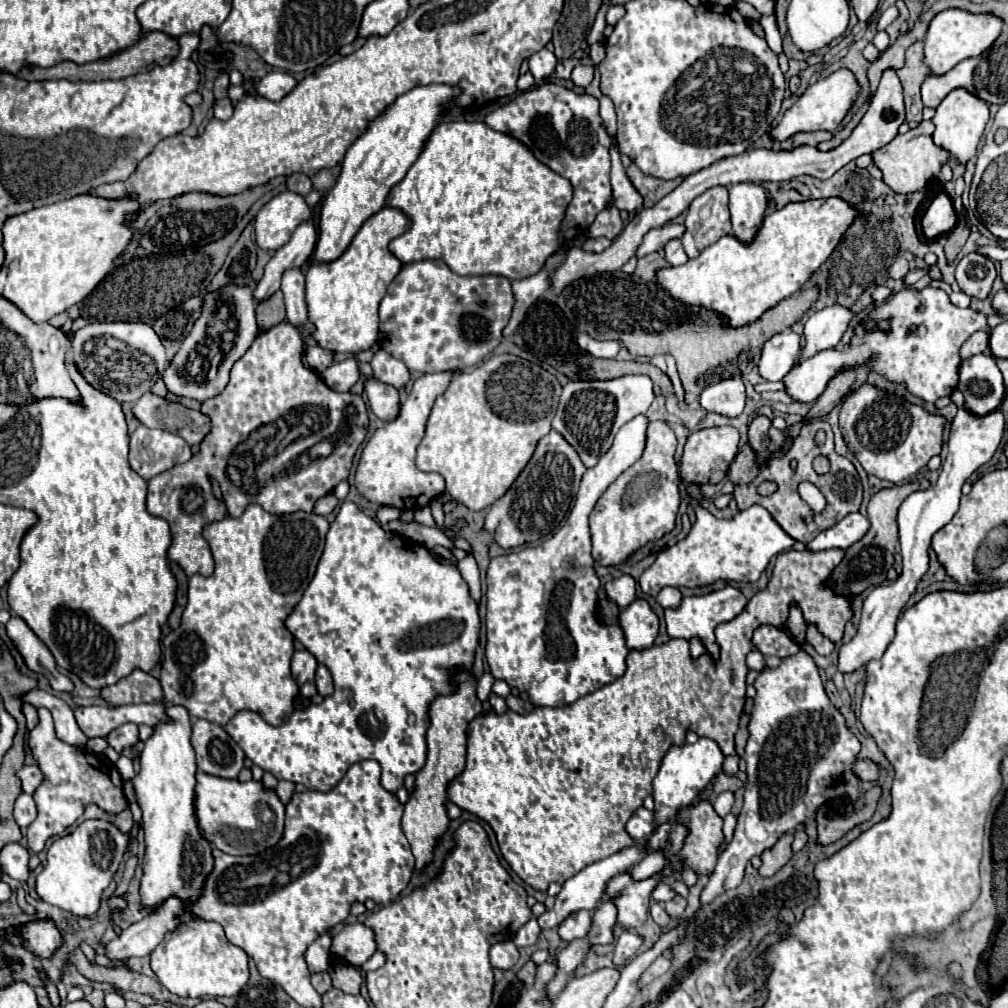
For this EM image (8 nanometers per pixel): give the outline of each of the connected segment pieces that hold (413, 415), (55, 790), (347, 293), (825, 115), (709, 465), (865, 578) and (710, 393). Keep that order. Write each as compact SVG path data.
M434 372L424 374L414 382L414 388L408 400L402 404L400 414L396 420L386 422L382 428L374 432L368 440L366 448L362 450L354 484L358 492L378 506L396 506L400 510L416 510L430 504L438 494L444 492L444 478L436 472L422 472L416 466L416 448L424 438L424 428L432 410L432 404L444 388L448 388L450 380L458 374L456 372Z
M38 708L38 724L28 734L28 746L36 764L44 772L44 780L40 788L36 788L34 792L38 816L28 826L28 846L32 852L38 854L50 836L62 834L62 830L66 830L72 822L76 822L76 818L82 816L82 810L92 802L114 814L126 806L126 798L122 792L122 778L114 768L114 764L108 758L104 758L102 762L98 754L92 754L86 748L72 748L70 744L64 744L56 736L52 716L46 708Z
M382 208L370 216L348 250L330 264L312 262L306 272L308 314L316 328L316 342L332 352L362 352L378 340L378 304L388 284L400 272L402 262L388 250L388 244L410 230L412 222L398 208Z
M838 70L828 78L822 78L806 88L806 92L778 118L778 122L770 128L770 138L776 142L784 142L792 138L796 132L812 132L812 130L828 130L836 132L852 102L858 96L858 84L850 70Z
M732 426L702 428L690 432L684 444L684 454L680 460L680 476L688 484L718 484L726 478L728 468L738 452L738 432Z
M914 480L902 486L892 486L892 488L882 488L880 492L876 492L870 502L868 502L868 520L870 520L870 530L866 532L866 536L852 544L852 548L846 550L844 560L836 566L832 580L828 582L828 586L836 592L836 594L844 594L844 596L858 596L862 594L866 588L870 586L880 586L882 582L886 582L886 572L892 568L894 564L894 554L896 554L896 546L898 546L898 524L896 524L896 512L900 508L900 504L906 500L906 496L910 496L914 490L924 490L928 488L930 482L928 480Z
M740 378L720 380L700 394L700 406L706 412L718 412L730 418L738 416L744 410L744 400L746 392Z

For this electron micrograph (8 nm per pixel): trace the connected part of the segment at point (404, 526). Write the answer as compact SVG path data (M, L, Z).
M392 520L392 522L386 522L382 524L384 530L388 532L400 532L420 544L424 544L428 550L436 548L436 546L444 546L444 548L452 548L452 542L448 536L444 536L444 532L436 530L436 528L428 528L428 526L422 526L418 522L400 522L400 520Z

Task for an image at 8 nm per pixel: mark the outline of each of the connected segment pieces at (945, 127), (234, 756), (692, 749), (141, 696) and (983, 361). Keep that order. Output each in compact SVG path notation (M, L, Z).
M954 88L936 108L932 122L936 124L934 142L946 148L962 164L966 164L976 154L976 146L984 134L984 128L988 122L988 104L978 96L972 96L972 92L968 92L966 88Z
M196 720L192 726L192 746L196 750L196 764L202 772L220 776L220 778L236 778L244 768L244 752L242 748L224 732L222 726Z
M698 738L696 744L682 744L682 746L672 746L668 754L664 756L660 770L654 778L654 810L656 810L656 822L666 822L672 820L678 812L678 808L688 806L712 784L712 780L722 774L722 764L724 764L724 754L720 746L712 738Z
M134 670L128 678L120 680L118 684L104 688L102 698L112 702L114 706L158 702L162 698L162 688L160 688L160 682L150 674Z
M976 354L968 360L962 360L958 376L960 380L956 390L964 394L966 406L972 414L984 416L1000 406L1006 388L992 356Z

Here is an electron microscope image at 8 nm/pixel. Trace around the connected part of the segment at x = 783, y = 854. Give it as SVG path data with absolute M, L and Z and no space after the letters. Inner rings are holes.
M788 832L780 836L780 840L760 856L762 858L762 866L758 870L760 876L776 874L792 858L792 840L794 840L794 834Z

